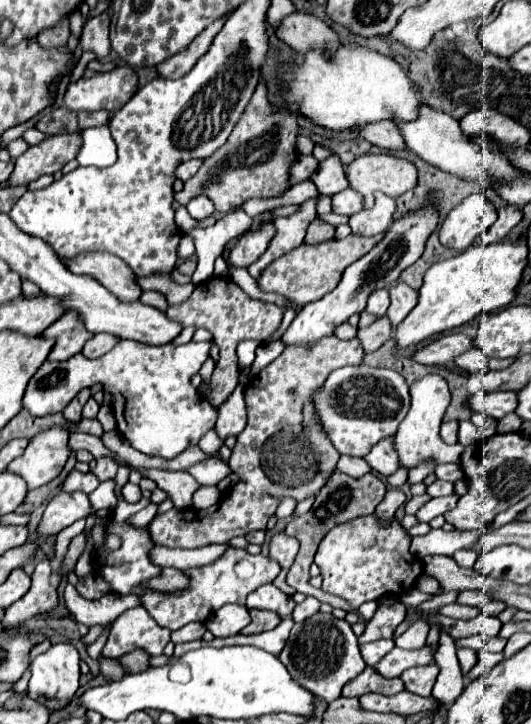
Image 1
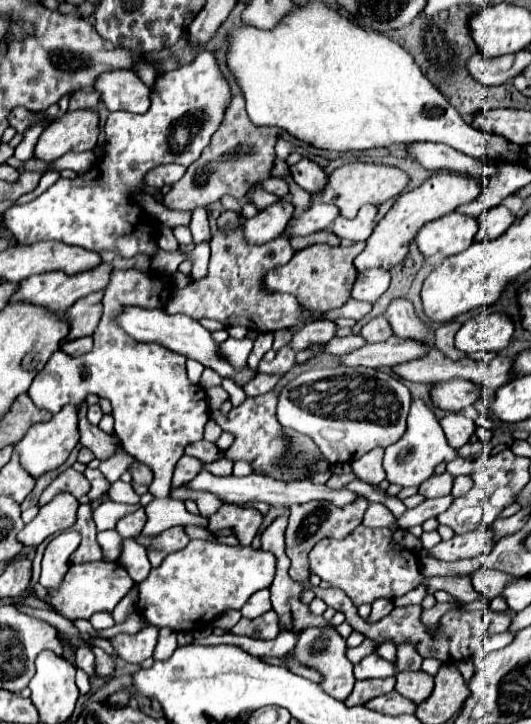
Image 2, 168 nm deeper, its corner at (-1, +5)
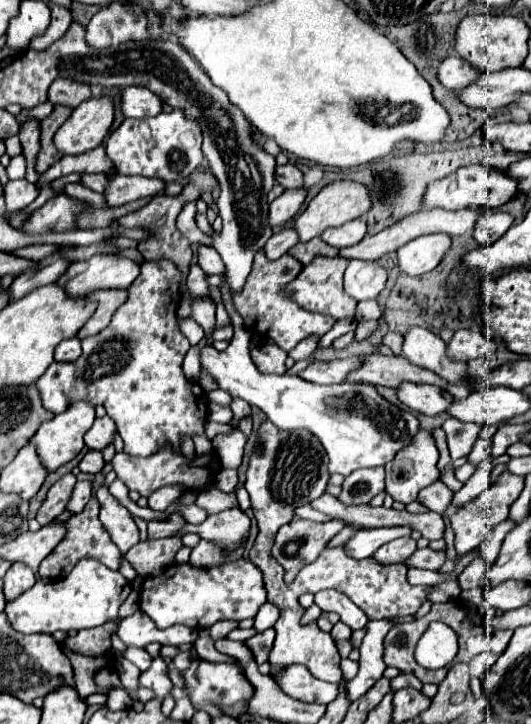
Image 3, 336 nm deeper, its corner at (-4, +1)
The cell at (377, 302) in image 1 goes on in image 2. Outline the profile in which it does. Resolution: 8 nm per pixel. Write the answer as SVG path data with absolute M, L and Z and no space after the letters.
M374 269L374 271L366 271L352 287L352 297L366 301L366 303L376 303L382 293L388 289L390 285L390 273L382 271L382 269Z

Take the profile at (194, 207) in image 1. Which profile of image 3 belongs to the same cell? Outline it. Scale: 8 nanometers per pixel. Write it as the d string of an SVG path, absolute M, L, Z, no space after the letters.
M199 247L199 265L205 271L205 275L223 275L225 267L221 263L221 257L217 255L217 251L213 251L213 247Z

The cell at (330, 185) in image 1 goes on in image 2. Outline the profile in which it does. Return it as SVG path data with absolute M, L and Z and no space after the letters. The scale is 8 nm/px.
M302 159L302 161L298 161L296 165L292 165L290 167L290 173L292 173L292 179L304 189L304 191L308 191L308 193L320 193L326 185L328 185L328 175L326 175L326 171L318 165L318 163L314 163L314 161L310 161L310 159Z

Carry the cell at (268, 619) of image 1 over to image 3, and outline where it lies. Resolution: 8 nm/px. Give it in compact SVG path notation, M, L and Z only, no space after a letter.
M267 629L267 631L257 633L255 637L251 637L251 639L247 641L247 645L249 645L249 649L251 649L257 665L261 665L261 663L267 661L269 651L271 651L271 647L273 647L273 639L275 639L275 629Z

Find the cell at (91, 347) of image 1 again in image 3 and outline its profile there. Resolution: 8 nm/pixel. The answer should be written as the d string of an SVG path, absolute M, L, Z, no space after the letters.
M65 339L59 343L55 349L55 361L75 361L81 355L81 341L75 339Z

